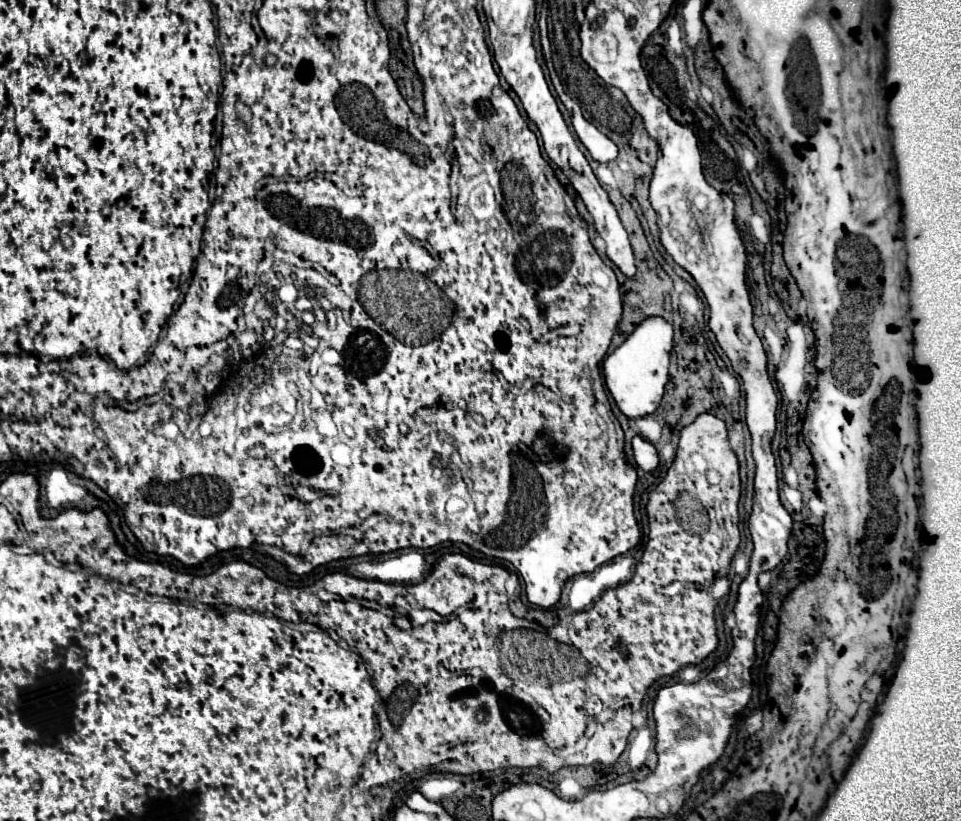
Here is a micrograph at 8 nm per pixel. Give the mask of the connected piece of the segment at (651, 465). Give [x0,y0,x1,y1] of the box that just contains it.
[631,436,659,472]

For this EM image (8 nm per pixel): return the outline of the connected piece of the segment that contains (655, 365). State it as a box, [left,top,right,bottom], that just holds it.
[604,318,672,418]

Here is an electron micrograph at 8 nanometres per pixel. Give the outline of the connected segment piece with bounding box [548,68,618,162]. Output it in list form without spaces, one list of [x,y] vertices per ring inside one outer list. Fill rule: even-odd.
[[[548,68],[552,84],[556,90],[558,98],[562,100],[562,104],[566,108],[572,110],[572,126],[580,138],[580,142],[588,148],[590,156],[596,160],[596,162],[610,162],[618,156],[618,148],[614,142],[610,142],[610,138],[606,138],[594,124],[590,124],[584,116],[582,116],[582,110],[578,106],[578,102],[574,102],[566,92],[564,92],[564,86],[560,82],[560,78],[556,76],[555,68],[550,70]]]

